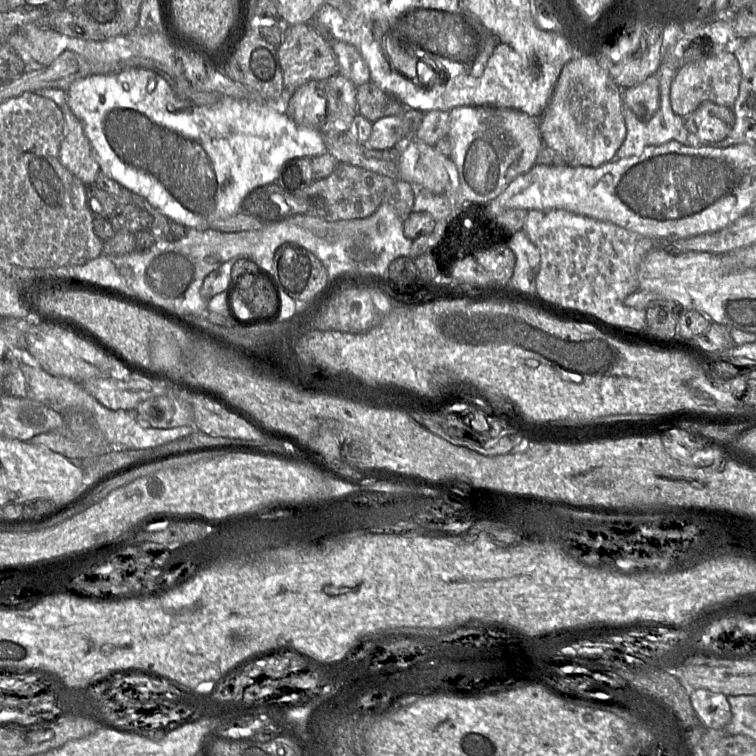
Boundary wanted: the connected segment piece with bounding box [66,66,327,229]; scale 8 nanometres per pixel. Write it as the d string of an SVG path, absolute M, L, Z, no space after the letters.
M132 66L117 73L95 74L74 81L66 91L66 103L83 124L84 132L96 155L100 171L133 193L143 196L169 220L182 224L187 228L209 229L210 224L214 221L226 219L237 214L240 211L240 203L245 195L255 187L275 182L280 168L286 161L296 157L312 158L327 153L320 131L298 125L285 112L280 112L263 103L225 97L212 106L201 106L193 103L192 91L187 98L176 97L174 91L169 82L155 71Z

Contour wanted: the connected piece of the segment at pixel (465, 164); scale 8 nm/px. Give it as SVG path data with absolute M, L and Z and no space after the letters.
M463 106L450 110L450 159L459 176L460 195L465 201L489 202L518 176L536 164L552 163L553 151L543 145L538 118L525 112L494 106Z

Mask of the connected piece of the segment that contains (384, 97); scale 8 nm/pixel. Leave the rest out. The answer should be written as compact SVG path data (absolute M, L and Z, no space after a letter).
M372 81L357 87L357 109L370 122L401 114L405 106L395 97L380 89Z

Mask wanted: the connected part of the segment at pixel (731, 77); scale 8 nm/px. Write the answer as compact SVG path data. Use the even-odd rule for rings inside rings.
M721 52L701 61L686 64L676 72L672 80L671 107L682 118L690 115L705 101L732 108L739 93L740 80L739 63L731 52Z

